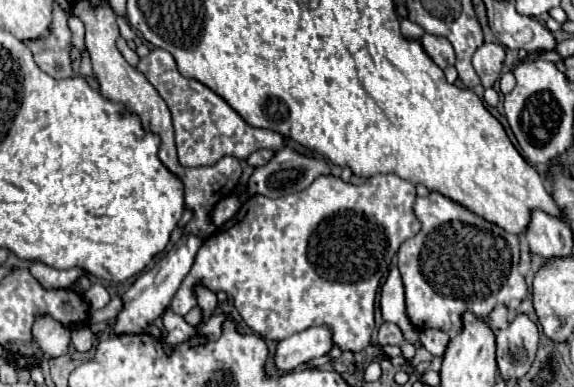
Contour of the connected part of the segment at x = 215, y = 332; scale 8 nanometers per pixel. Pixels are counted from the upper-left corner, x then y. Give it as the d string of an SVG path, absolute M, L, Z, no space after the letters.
M215 315L211 317L207 323L201 323L197 325L197 333L199 335L205 335L209 339L217 339L221 335L221 323L225 321L225 315Z

